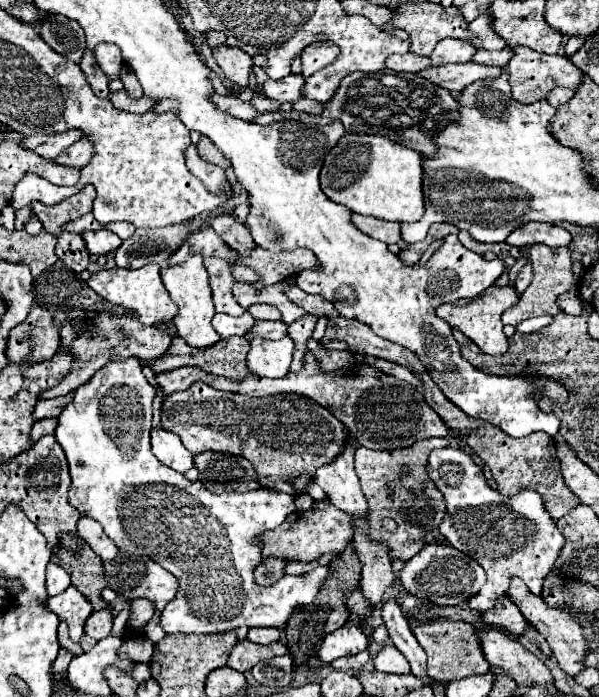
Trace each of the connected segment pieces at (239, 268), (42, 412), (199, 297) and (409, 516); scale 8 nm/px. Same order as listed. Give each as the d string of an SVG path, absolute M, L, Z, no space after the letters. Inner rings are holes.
M234 265L232 271L234 271L236 281L242 281L242 283L254 283L256 281L256 273L244 265Z
M72 393L64 395L64 397L56 397L56 399L48 399L48 401L38 401L36 409L34 409L34 419L46 419L46 417L56 417L60 415L60 409L64 409L64 405L68 403L68 397L72 397Z
M194 255L192 259L184 261L184 263L164 267L160 273L162 273L162 281L164 281L172 301L180 309L176 319L174 319L178 335L184 337L186 343L192 345L192 347L208 347L208 345L220 341L220 335L214 331L214 327L210 323L216 309L214 309L214 303L212 303L212 289L210 289L210 281L208 281L208 271L202 265L202 257Z
M420 439L412 447L382 451L370 451L359 446L355 451L354 468L368 501L368 513L364 517L368 521L368 537L378 543L384 543L390 549L392 559L412 559L424 547L426 535L434 527L438 527L446 515L444 495L434 485L434 481L430 481L426 471L428 453L434 447L440 447L440 443L450 443L450 439ZM384 517L392 517L398 523L396 533L386 533L382 529L380 521Z

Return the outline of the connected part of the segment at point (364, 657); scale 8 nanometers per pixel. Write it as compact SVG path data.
M364 650L356 655L341 657L340 659L333 661L331 665L338 670L358 672L370 659L371 655L369 650Z

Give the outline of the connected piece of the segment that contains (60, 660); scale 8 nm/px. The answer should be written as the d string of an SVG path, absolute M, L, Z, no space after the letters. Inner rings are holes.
M60 649L57 658L53 662L53 670L57 674L63 674L73 658L73 655L66 649Z

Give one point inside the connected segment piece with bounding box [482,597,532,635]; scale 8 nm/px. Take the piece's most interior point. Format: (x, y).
(506, 614)

